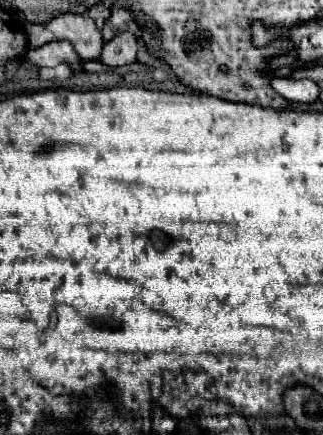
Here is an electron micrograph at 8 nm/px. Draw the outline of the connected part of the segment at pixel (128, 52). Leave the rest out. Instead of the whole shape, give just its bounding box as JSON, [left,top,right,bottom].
[99,32,139,67]

